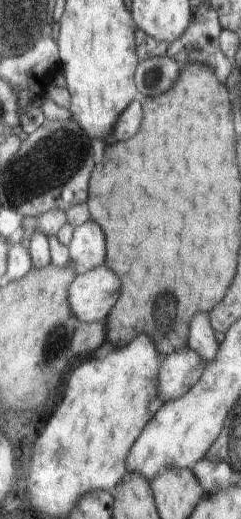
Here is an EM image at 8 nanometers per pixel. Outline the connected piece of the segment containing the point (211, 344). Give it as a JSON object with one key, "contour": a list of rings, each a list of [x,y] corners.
{"contour":[[[201,313],[201,315],[197,315],[197,319],[193,319],[188,345],[198,349],[198,352],[211,363],[219,355],[222,348],[217,334],[218,331],[215,329],[209,313]]]}

